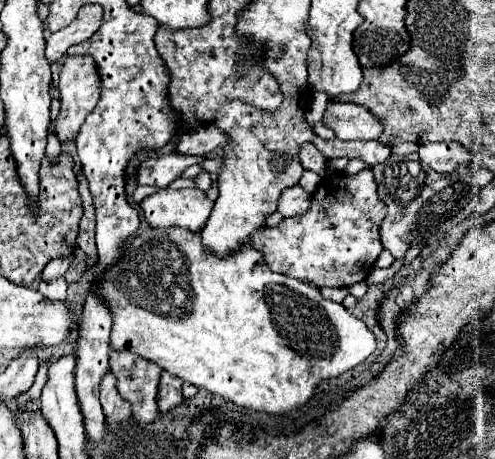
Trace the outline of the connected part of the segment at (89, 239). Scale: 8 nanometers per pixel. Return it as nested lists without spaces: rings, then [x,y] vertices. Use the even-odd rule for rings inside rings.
[[[83,174],[79,176],[79,194],[83,200],[83,218],[81,218],[81,228],[79,228],[79,236],[77,236],[77,246],[87,254],[87,268],[91,270],[97,262],[97,248],[95,248],[95,210],[93,210],[93,200],[87,188],[87,182],[83,178]]]

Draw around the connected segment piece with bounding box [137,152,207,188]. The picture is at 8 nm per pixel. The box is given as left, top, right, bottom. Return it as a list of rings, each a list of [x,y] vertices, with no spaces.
[[[175,152],[169,156],[149,159],[141,164],[137,180],[139,184],[153,184],[159,188],[167,187],[184,169],[194,164],[205,162],[207,156],[180,155]]]

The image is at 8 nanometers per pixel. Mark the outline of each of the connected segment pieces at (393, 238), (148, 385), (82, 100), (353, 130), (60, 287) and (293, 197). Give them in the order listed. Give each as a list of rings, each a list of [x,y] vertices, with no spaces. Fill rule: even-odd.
[[[391,154],[387,162],[375,164],[371,170],[379,186],[377,194],[387,204],[387,216],[379,228],[381,244],[393,254],[395,260],[403,260],[413,242],[417,248],[425,248],[427,240],[423,238],[431,238],[433,230],[439,230],[445,220],[455,218],[459,210],[479,196],[479,188],[473,184],[471,164],[459,166],[459,170],[451,174],[439,174],[431,170],[431,166],[423,164],[417,154]]]
[[[111,350],[109,366],[117,378],[121,398],[131,404],[135,422],[155,422],[159,418],[155,398],[163,368],[139,358],[139,354],[131,354],[131,350]]]
[[[75,56],[67,58],[61,70],[59,80],[59,94],[61,94],[61,110],[55,120],[55,136],[61,140],[61,144],[67,144],[69,140],[75,140],[75,134],[79,134],[79,126],[83,124],[83,118],[95,108],[99,100],[99,74],[91,58]]]
[[[329,100],[321,122],[335,130],[339,140],[377,140],[383,132],[383,124],[359,104],[339,106]]]
[[[55,278],[51,282],[41,282],[39,284],[39,292],[45,296],[45,298],[51,298],[51,302],[65,302],[67,298],[67,284],[63,278]]]
[[[297,184],[283,190],[279,198],[279,212],[283,216],[299,216],[311,208],[311,196]]]

